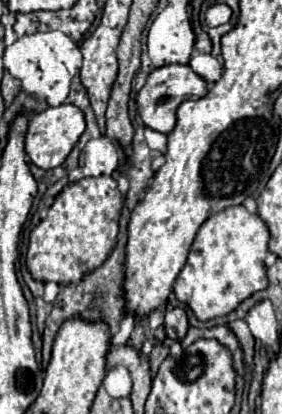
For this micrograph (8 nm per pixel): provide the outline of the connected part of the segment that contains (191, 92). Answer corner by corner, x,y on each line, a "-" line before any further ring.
169,64
169,66
161,66
155,68
149,76
145,86
139,90
137,94
137,112
141,116
141,120
145,122
145,126
169,134
177,122
177,108
181,102
185,100
199,100
207,94
207,82
195,74
191,70
189,64

